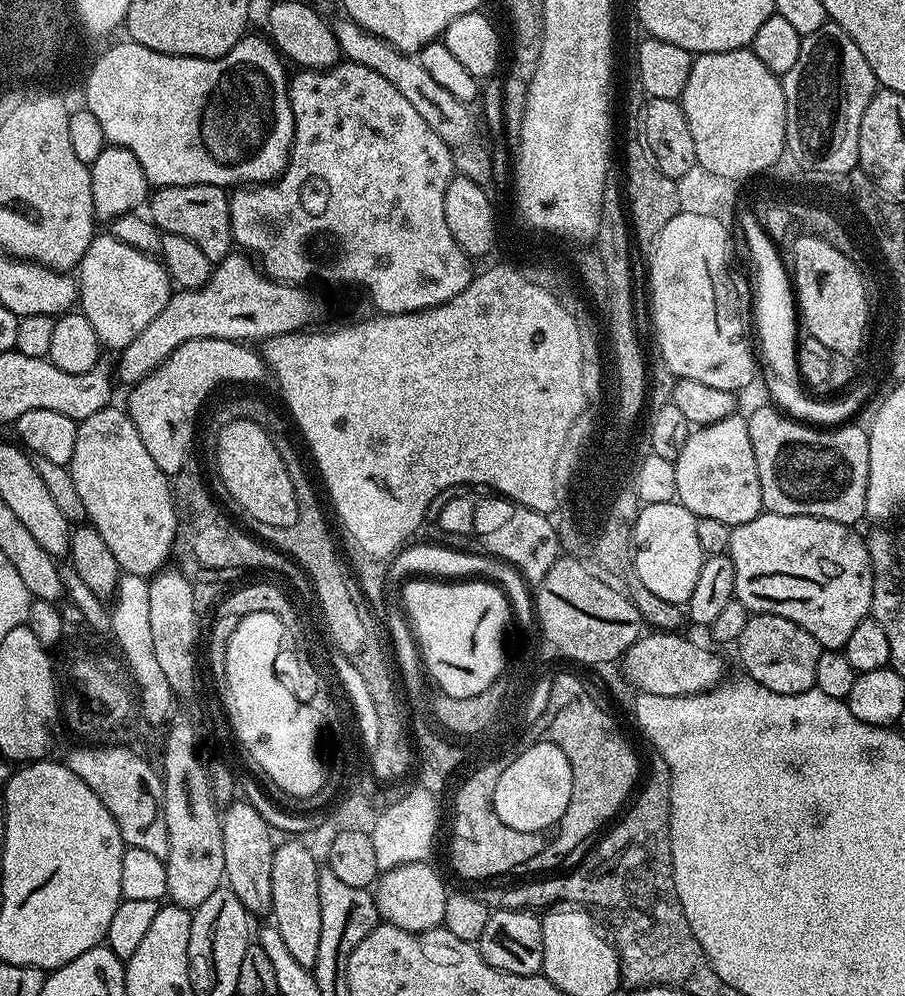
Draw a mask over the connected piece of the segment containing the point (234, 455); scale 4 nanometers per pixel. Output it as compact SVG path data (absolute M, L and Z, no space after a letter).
M232 421L221 430L217 438L217 473L226 490L250 518L266 522L266 526L290 526L298 515L293 483L286 466L278 456L270 436L252 421Z

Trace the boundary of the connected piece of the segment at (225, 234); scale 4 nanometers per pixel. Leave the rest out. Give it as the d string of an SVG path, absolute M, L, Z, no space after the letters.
M191 184L156 188L146 201L146 212L161 233L182 234L213 262L224 260L234 248L230 226L229 193L218 186Z

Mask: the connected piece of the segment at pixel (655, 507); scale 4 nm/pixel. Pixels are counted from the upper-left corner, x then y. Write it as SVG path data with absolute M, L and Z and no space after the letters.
M658 502L657 504L646 504L641 507L636 519L636 529L632 535L634 548L634 559L636 562L636 573L650 590L650 594L658 594L666 602L677 606L687 605L690 594L694 594L694 586L698 582L698 574L702 570L706 554L702 546L698 546L697 516L690 510L686 510L679 502Z

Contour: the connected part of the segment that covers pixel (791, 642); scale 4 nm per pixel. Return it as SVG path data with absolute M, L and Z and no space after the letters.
M765 612L749 615L746 630L742 630L738 641L739 648L743 671L766 686L766 690L774 690L778 694L802 694L815 688L814 670L818 667L822 651L820 643L806 634L802 626L790 622L790 618Z

